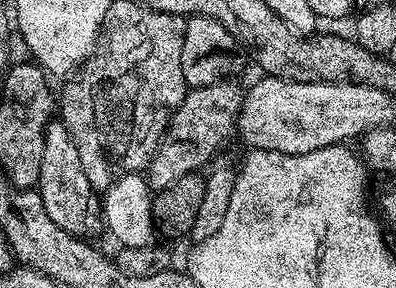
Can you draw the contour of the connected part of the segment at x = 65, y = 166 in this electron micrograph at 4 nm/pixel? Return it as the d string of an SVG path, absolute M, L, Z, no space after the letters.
M59 120L49 122L46 130L46 145L42 151L42 172L38 189L42 196L42 204L46 208L46 216L58 224L67 234L73 234L76 238L85 240L95 239L95 234L102 230L99 221L92 222L92 205L97 205L98 194L92 182L88 179L88 173L82 168L82 160L78 160L78 148L74 148L74 140L70 140L70 132L66 132L64 123Z

